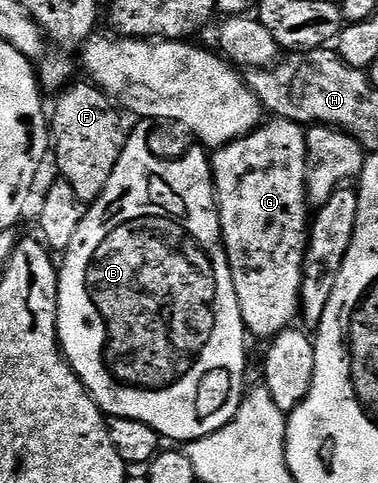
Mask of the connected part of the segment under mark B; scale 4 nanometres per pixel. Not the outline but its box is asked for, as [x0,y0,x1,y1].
[56,120,248,444]

